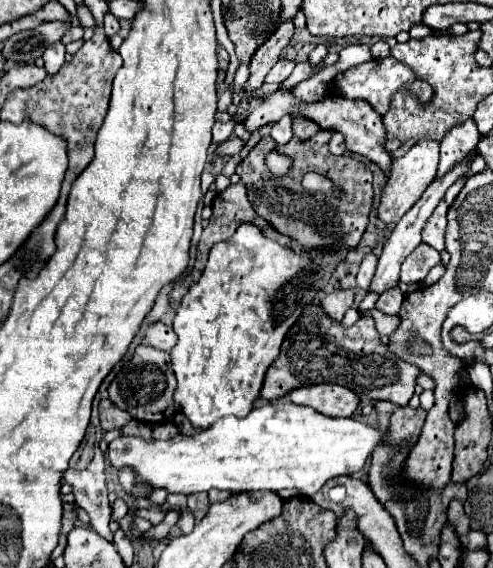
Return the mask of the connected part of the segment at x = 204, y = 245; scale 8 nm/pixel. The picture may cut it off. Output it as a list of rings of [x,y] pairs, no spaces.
[[[238,182],[238,184],[230,184],[224,192],[220,192],[220,194],[216,194],[214,196],[214,200],[212,200],[212,216],[210,216],[210,222],[208,222],[208,226],[202,230],[202,238],[200,238],[200,242],[198,242],[198,250],[196,250],[196,262],[194,262],[194,268],[192,268],[192,272],[188,274],[188,276],[184,276],[180,282],[176,282],[176,286],[174,286],[174,290],[170,292],[170,302],[176,306],[180,300],[182,300],[182,296],[188,292],[188,288],[200,278],[200,274],[202,274],[202,270],[204,270],[204,264],[206,264],[206,256],[208,256],[208,252],[210,252],[210,248],[214,246],[214,244],[218,244],[222,238],[230,238],[232,234],[234,234],[234,230],[236,230],[236,222],[250,222],[250,224],[254,224],[254,226],[258,226],[260,230],[262,230],[262,234],[264,236],[268,236],[268,238],[274,238],[276,242],[280,242],[284,248],[290,248],[290,250],[296,250],[296,244],[294,244],[294,240],[290,240],[288,236],[282,236],[282,234],[278,234],[268,222],[264,222],[256,212],[254,212],[254,208],[252,208],[252,204],[248,202],[248,196],[246,196],[246,186],[242,184],[242,182]]]

